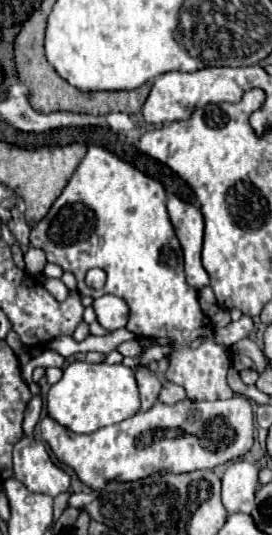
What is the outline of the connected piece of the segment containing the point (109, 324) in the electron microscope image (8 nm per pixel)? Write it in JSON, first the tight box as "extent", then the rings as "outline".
{"extent":[93,294,129,332],"outline":[[[111,294],[95,298],[93,310],[97,314],[97,322],[109,332],[113,332],[117,328],[125,328],[127,320],[129,320],[129,306],[121,298],[111,296]]]}

